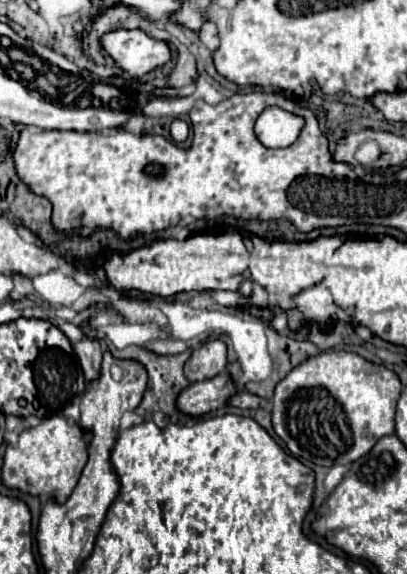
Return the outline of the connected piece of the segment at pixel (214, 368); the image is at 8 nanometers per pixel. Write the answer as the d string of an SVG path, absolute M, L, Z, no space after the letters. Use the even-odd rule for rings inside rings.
M208 341L194 349L184 365L184 375L190 383L206 381L224 373L226 369L226 345L222 341Z

